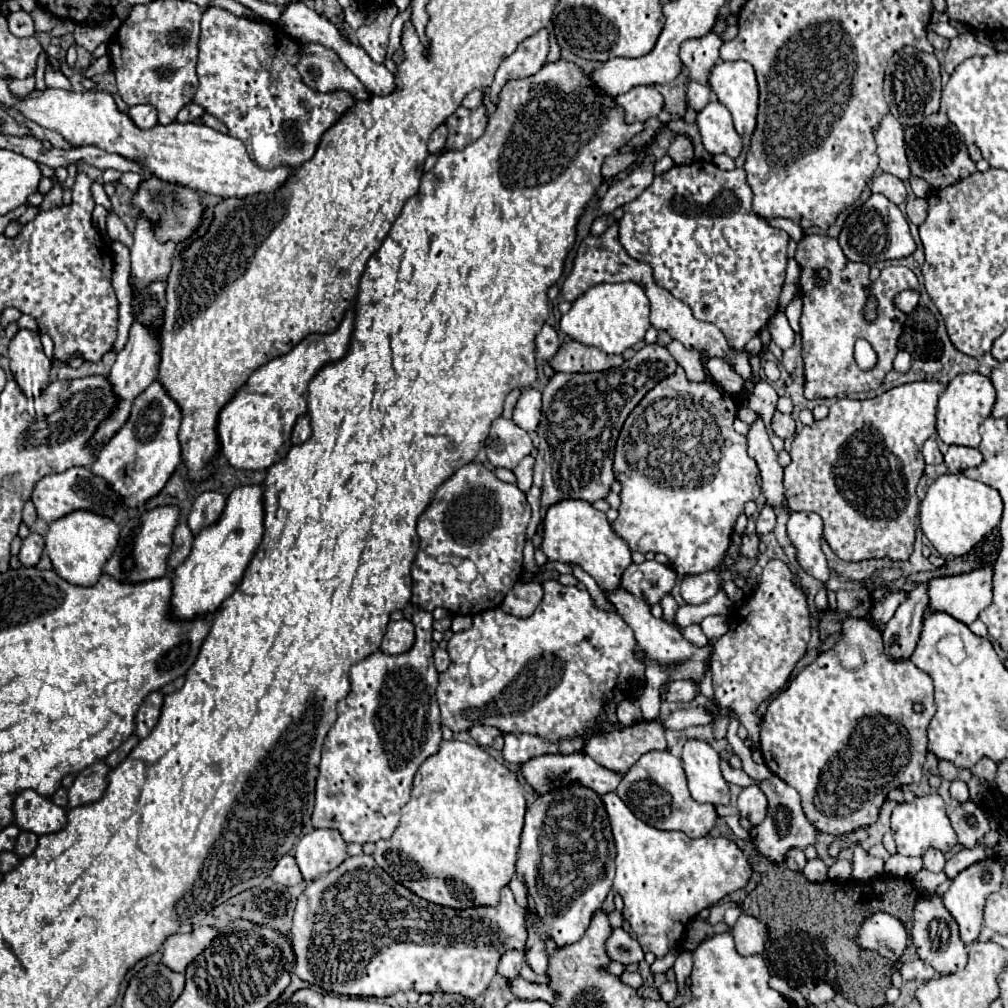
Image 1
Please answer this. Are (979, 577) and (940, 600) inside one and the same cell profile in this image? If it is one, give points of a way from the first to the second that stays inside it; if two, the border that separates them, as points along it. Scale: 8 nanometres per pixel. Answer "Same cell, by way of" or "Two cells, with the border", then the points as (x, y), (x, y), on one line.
Same cell, by way of (963, 591)

